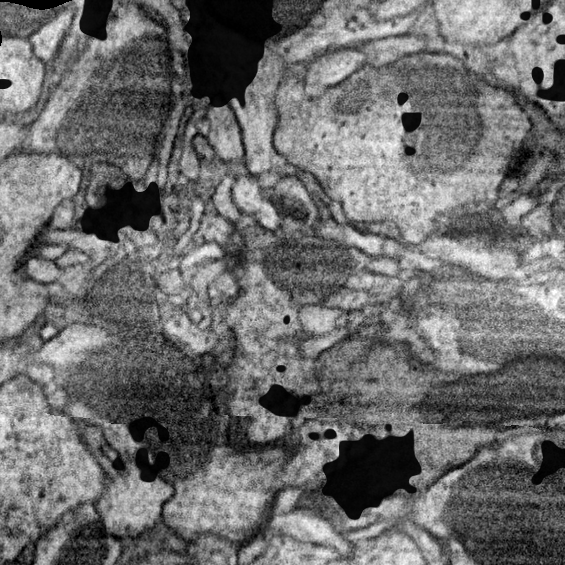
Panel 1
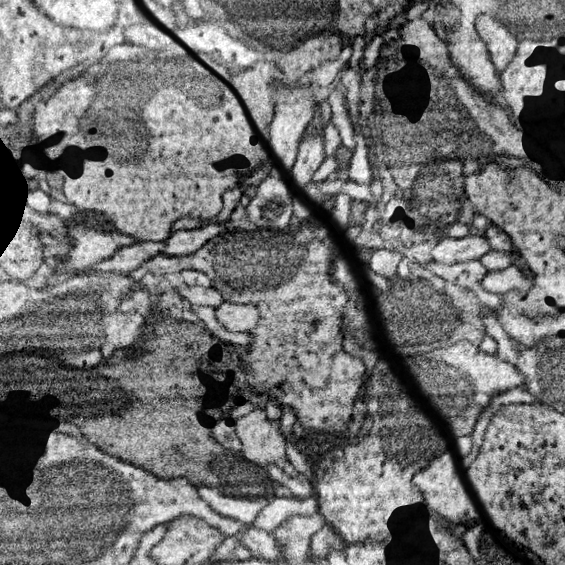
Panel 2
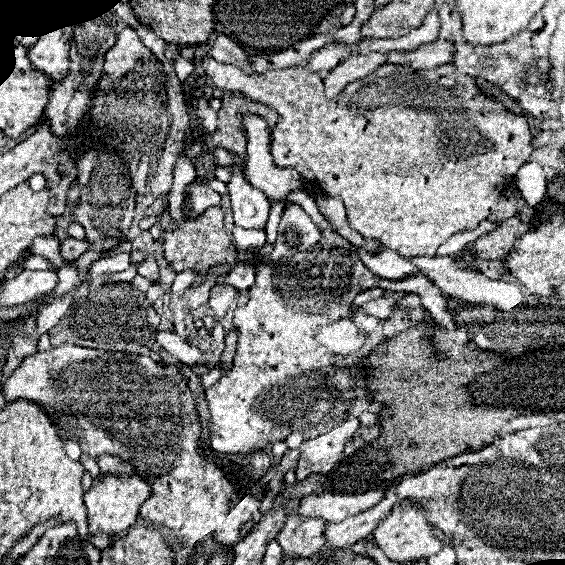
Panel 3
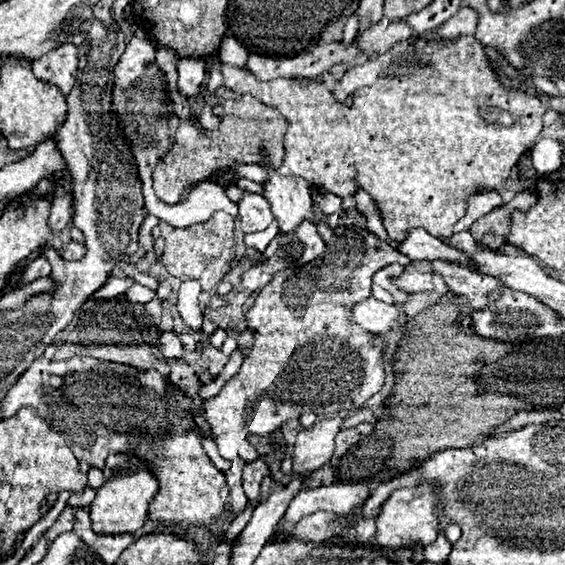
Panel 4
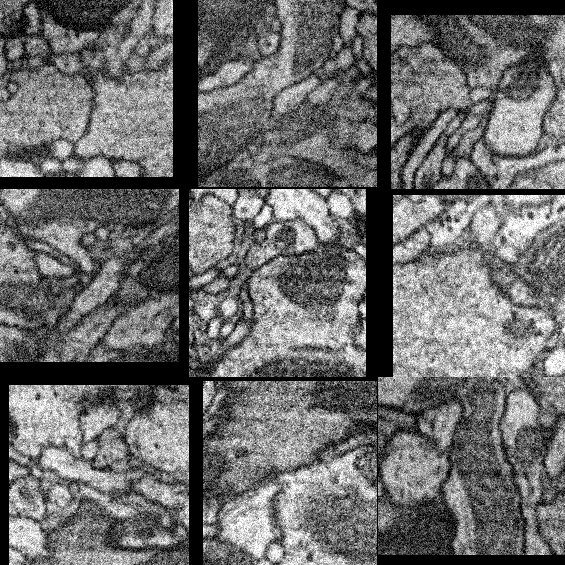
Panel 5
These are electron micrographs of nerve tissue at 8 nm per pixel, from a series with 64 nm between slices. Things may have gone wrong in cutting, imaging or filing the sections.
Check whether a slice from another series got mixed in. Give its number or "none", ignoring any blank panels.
none

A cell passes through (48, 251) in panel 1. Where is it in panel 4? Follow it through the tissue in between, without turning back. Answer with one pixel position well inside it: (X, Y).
(40, 268)

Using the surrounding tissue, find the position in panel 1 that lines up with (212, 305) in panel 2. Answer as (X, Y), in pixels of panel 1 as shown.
(350, 309)

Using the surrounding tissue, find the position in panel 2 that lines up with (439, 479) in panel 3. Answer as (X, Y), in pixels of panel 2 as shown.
(144, 483)

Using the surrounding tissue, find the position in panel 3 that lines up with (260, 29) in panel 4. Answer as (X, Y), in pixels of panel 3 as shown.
(253, 24)

